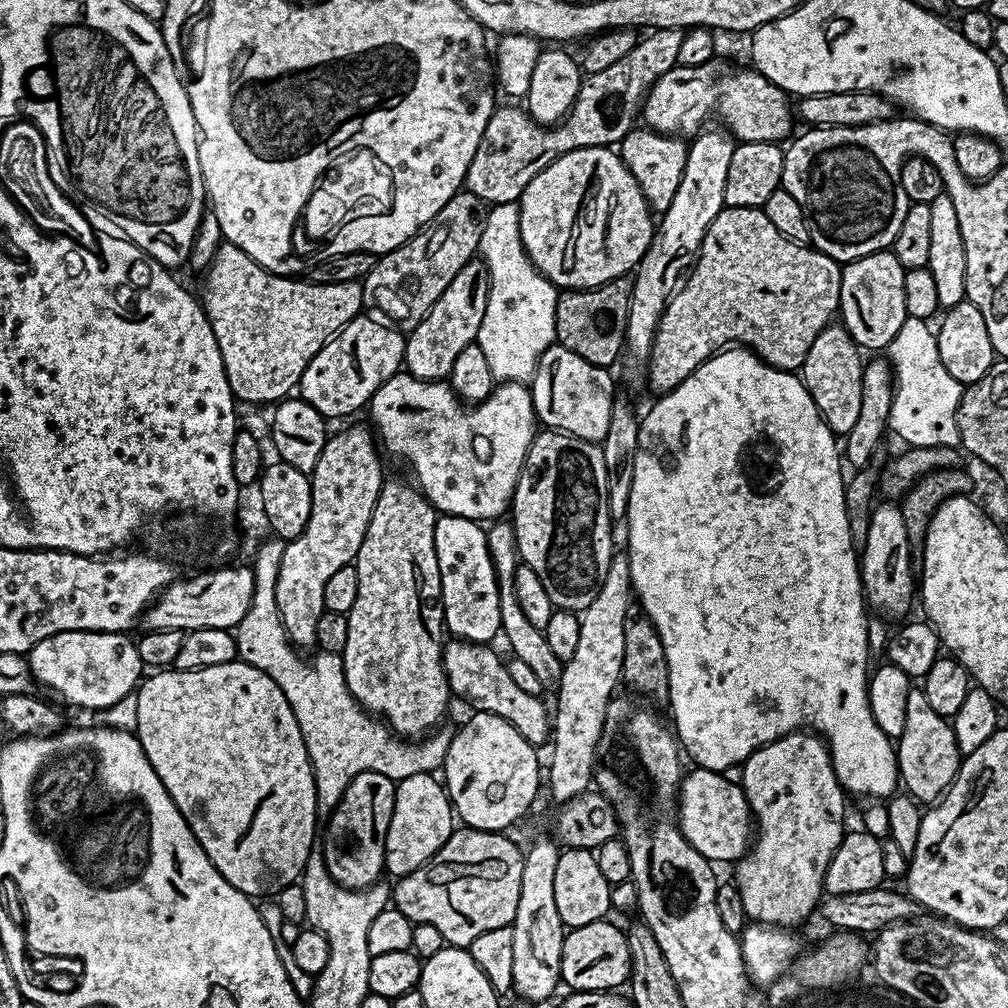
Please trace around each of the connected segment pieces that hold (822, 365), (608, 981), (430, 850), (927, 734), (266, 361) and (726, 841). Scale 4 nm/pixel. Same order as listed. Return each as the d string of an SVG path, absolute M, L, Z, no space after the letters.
M833 322L814 338L814 346L810 346L810 354L806 354L806 362L802 369L802 379L810 398L814 398L814 406L818 406L818 414L830 426L830 430L838 438L846 437L858 423L858 414L862 410L862 374L865 361L860 360L861 349L852 340L852 335L844 329L843 323Z
M605 918L590 922L590 926L565 931L560 978L565 985L569 984L572 992L611 992L619 989L619 984L629 983L632 959L628 953L628 938L623 927L619 928L610 921Z
M433 773L410 774L410 778L396 785L394 814L390 814L390 830L386 830L385 873L389 877L392 875L392 878L399 878L418 870L418 866L442 850L453 831L454 809L448 799L447 788Z
M923 690L912 691L910 698L906 698L906 730L902 730L896 744L896 766L903 791L921 805L931 805L954 782L961 759L956 729L950 723L949 717L932 709L930 702L926 702Z
M230 243L220 245L218 254L207 272L203 273L204 313L208 315L218 350L230 382L230 390L237 401L248 404L275 405L291 397L297 391L310 358L322 350L326 341L337 336L356 316L361 315L364 303L364 285L354 282L334 282L333 284L313 284L308 278L280 276L277 272L268 272L250 254Z
M699 766L693 767L681 779L678 797L678 827L686 838L686 842L690 842L690 846L694 846L694 850L698 850L698 854L702 854L702 858L706 858L710 862L717 862L716 860L735 862L739 860L748 851L750 841L754 836L752 811L748 808L748 799L743 787L734 782L726 782L722 772L715 772Z

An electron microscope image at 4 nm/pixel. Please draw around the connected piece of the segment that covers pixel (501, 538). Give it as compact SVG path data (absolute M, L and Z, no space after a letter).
M496 522L487 529L488 549L490 558L494 562L496 581L498 582L498 610L500 611L500 631L503 639L508 639L512 647L511 655L517 660L526 662L530 670L534 670L538 682L542 682L545 689L552 690L559 685L560 675L564 669L564 661L550 650L550 642L546 642L542 629L530 626L526 614L522 614L522 606L518 606L518 596L514 594L514 574L518 567L518 553L516 551L516 535L511 523Z

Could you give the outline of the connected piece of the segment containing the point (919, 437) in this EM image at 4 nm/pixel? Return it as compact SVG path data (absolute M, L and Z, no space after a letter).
M909 316L904 320L898 334L888 344L886 358L893 369L894 379L891 410L888 418L889 431L891 433L893 431L909 447L956 448L960 443L956 416L960 399L964 393L964 386L950 374L950 370L946 370L946 366L942 366L933 325L929 321Z

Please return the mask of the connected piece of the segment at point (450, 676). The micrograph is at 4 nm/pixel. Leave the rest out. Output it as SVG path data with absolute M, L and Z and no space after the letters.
M449 639L443 645L444 653L442 654L442 666L446 674L446 682L448 683L448 691L453 697L456 696L460 700L465 700L469 704L469 709L477 712L485 712L486 714L494 714L498 718L506 718L510 722L510 726L514 726L514 730L518 730L518 734L522 734L522 738L526 738L526 742L530 742L534 746L547 745L550 740L550 712L544 709L543 699L534 694L526 694L526 690L522 690L522 686L518 686L518 682L514 682L514 678L510 678L507 663L498 653L488 644L472 644L469 640Z

